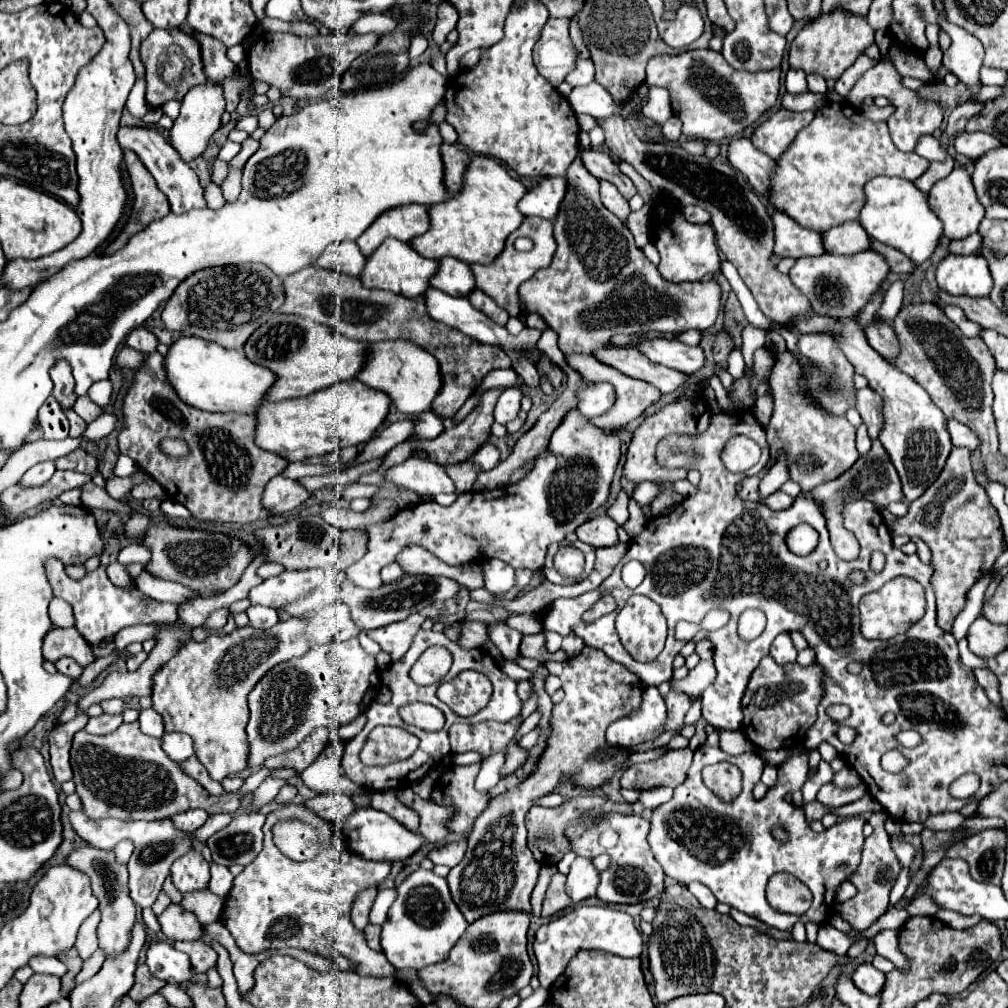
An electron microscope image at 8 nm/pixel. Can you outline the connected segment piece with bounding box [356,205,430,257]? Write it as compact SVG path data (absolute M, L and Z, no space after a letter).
M402 205L400 209L392 209L392 213L384 213L368 227L368 233L360 237L360 251L370 257L384 239L394 237L398 241L412 241L430 229L428 209L424 205Z

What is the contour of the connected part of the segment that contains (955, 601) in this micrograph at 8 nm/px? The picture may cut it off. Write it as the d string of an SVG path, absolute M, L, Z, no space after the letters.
M952 449L946 467L936 479L936 487L926 489L922 497L910 503L910 511L888 526L891 536L920 537L932 551L932 585L938 603L938 625L952 633L952 623L966 605L966 595L982 573L990 571L1000 553L1004 553L1004 531L1000 517L986 491L978 485L968 449Z

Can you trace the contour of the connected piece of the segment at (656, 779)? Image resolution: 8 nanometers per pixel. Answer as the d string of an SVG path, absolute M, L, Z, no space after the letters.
M690 747L676 749L656 761L636 763L636 765L628 767L624 771L620 783L624 789L640 789L640 791L662 787L662 785L678 787L684 783L690 765L692 765L692 749Z

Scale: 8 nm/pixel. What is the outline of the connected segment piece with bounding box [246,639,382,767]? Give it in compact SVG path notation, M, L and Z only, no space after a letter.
M358 639L314 645L306 655L272 667L248 695L248 767L258 767L272 755L296 749L318 727L350 723L372 705L380 687L376 657L368 655Z

